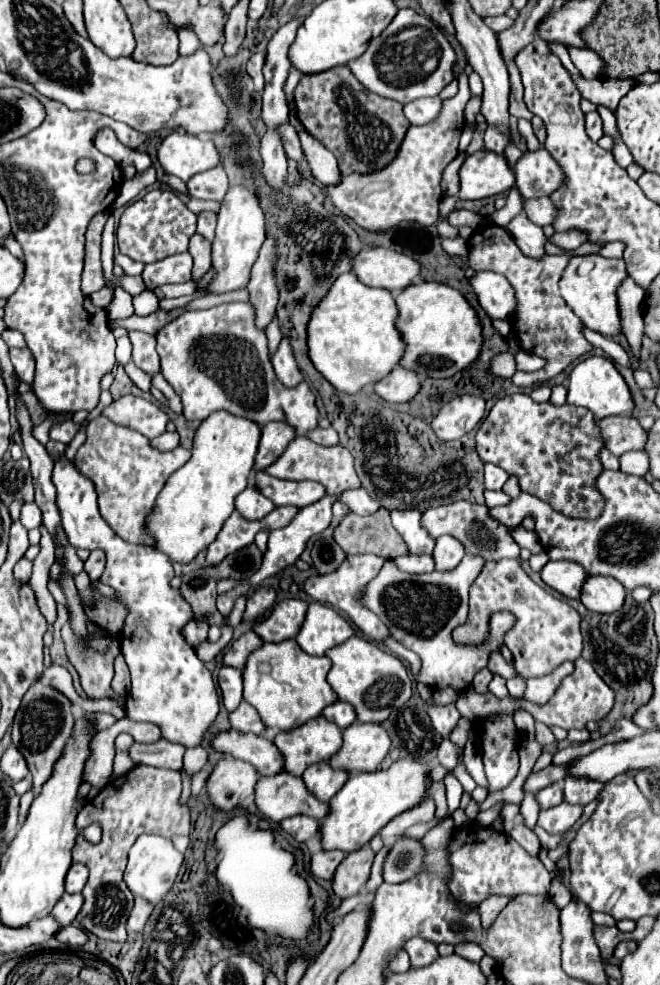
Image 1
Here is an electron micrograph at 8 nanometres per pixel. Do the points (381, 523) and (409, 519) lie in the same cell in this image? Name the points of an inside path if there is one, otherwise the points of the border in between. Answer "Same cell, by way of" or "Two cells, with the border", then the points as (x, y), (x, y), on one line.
Two cells, with the border (390, 511), (390, 517), (393, 526), (401, 534), (401, 536), (403, 536), (405, 543), (408, 544), (408, 547), (410, 549)

